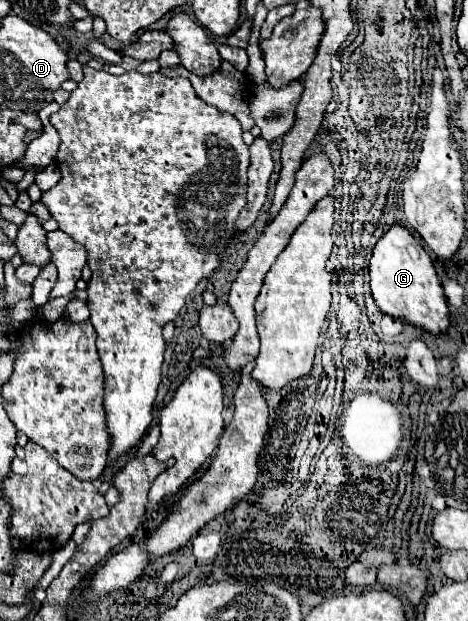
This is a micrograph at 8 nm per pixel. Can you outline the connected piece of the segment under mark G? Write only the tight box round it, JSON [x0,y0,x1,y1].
[369,224,451,336]

